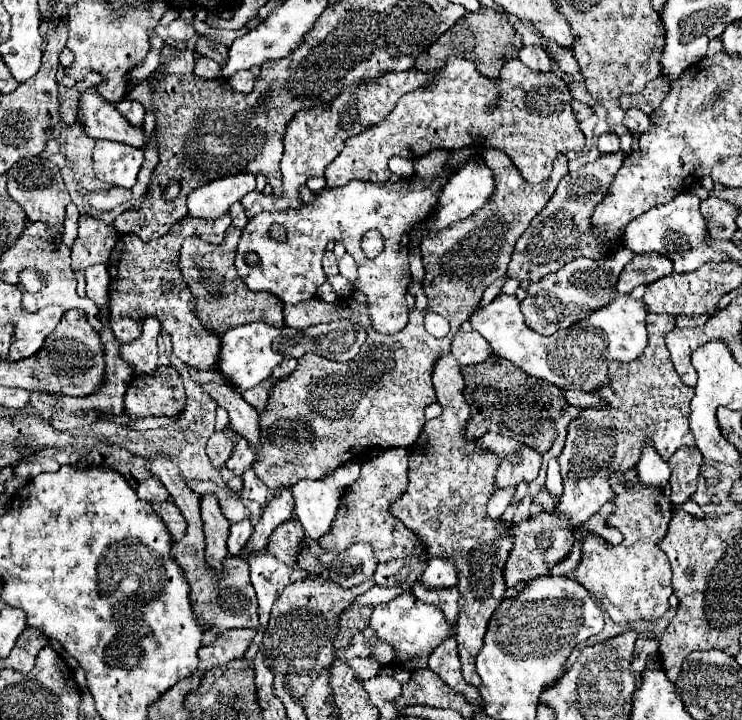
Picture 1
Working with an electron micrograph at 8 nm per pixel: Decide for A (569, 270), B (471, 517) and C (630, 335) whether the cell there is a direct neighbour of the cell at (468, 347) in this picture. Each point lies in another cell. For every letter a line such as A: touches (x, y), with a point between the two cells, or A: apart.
A: apart
B: touches (455, 358)
C: touches (484, 339)

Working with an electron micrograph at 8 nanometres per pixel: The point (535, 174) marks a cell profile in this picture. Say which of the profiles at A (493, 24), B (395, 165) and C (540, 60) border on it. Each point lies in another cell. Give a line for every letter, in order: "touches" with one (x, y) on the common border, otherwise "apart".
A: touches (475, 65)
B: touches (399, 156)
C: touches (530, 68)

